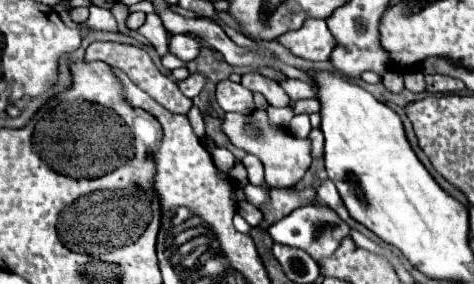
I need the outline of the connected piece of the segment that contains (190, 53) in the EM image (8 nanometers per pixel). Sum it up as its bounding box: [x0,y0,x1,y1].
[170,34,202,62]

